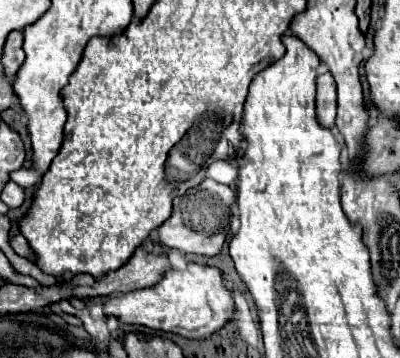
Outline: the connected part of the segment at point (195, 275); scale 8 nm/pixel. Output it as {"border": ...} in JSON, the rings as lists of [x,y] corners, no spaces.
{"border":[[[193,262],[187,266],[187,270],[167,270],[151,288],[111,296],[103,302],[105,318],[113,316],[123,324],[173,332],[185,338],[209,338],[229,322],[233,308],[233,294],[225,288],[221,272],[217,268],[199,266]]]}

